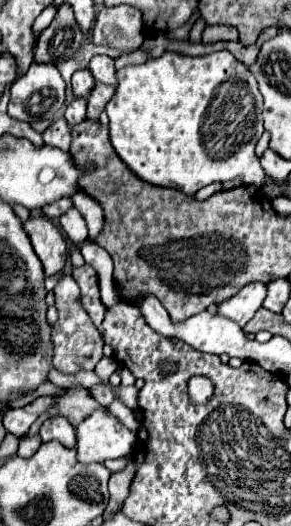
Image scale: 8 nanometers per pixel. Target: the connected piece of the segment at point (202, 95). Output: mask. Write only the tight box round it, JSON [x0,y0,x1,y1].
[108,51,264,195]

